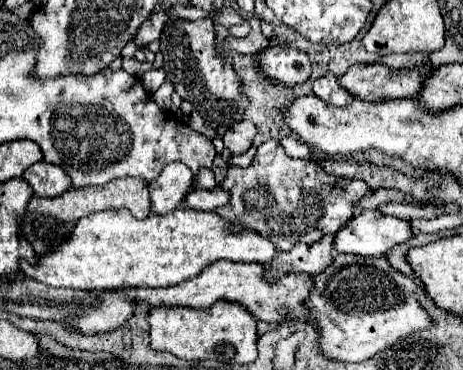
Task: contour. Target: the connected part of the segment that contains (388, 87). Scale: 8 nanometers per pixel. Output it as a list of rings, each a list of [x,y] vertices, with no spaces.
[[[352,65],[342,77],[344,87],[352,97],[362,101],[386,101],[416,97],[422,89],[422,71],[388,69],[384,65]]]

